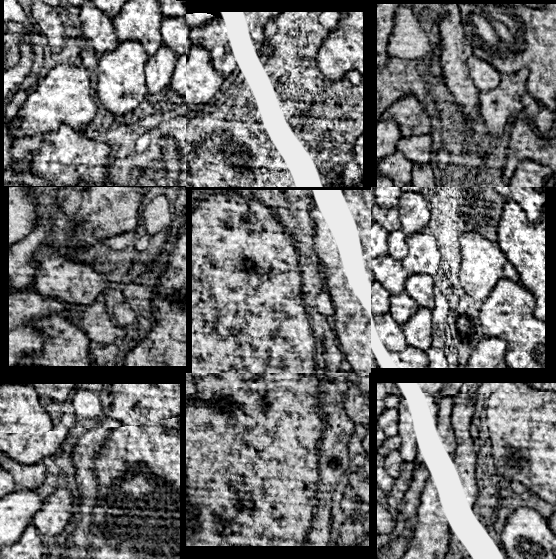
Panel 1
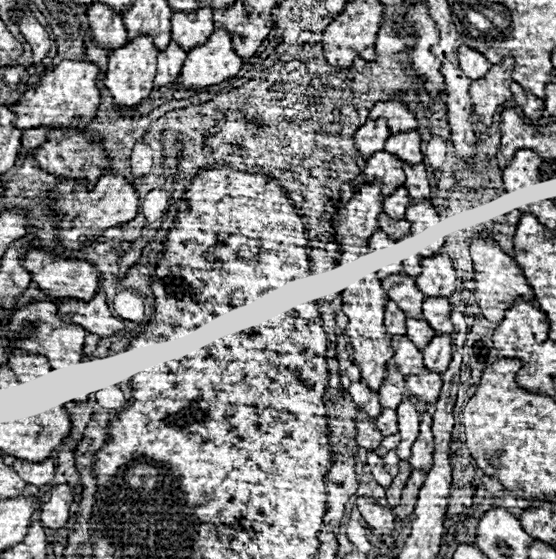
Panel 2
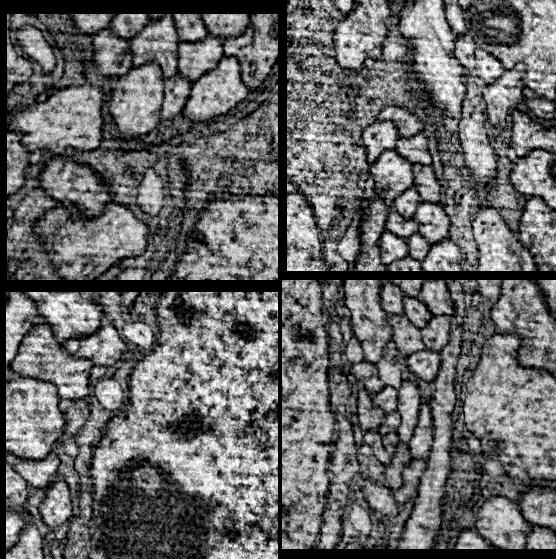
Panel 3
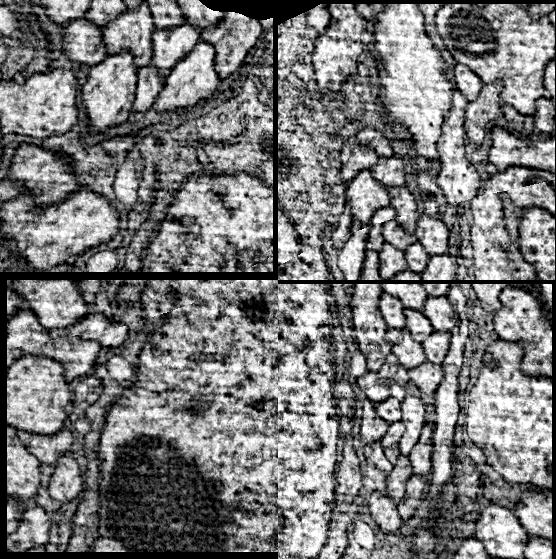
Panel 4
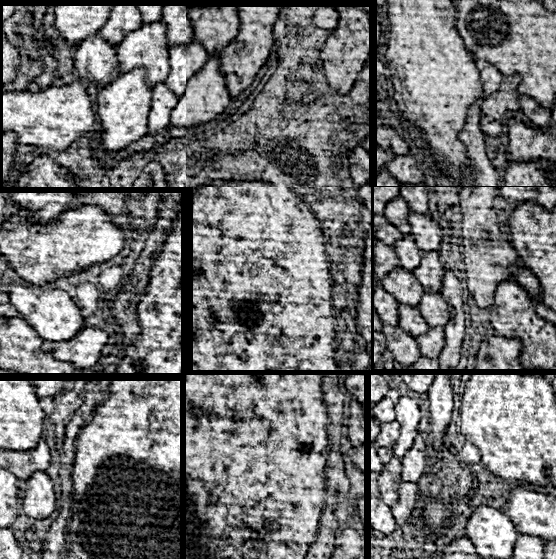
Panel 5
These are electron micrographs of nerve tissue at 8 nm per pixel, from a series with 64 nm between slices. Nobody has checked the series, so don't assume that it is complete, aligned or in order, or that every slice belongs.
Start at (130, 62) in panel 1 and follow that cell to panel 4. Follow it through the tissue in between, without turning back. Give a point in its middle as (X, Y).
(108, 95)

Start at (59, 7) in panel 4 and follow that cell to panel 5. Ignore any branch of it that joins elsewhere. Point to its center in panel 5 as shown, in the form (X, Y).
(80, 12)

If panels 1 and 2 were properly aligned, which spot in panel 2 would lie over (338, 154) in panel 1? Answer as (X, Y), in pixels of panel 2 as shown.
(342, 141)

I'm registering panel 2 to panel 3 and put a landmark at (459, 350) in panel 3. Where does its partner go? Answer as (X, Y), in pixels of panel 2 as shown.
(459, 373)

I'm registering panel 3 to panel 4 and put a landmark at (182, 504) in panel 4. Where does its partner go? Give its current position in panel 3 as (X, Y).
(170, 527)

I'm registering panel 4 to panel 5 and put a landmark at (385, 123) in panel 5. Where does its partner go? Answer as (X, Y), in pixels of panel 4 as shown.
(367, 131)

